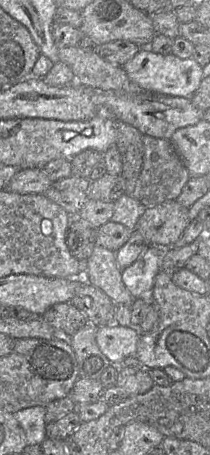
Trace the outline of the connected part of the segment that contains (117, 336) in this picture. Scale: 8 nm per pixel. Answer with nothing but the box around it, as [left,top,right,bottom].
[96,323,140,365]

